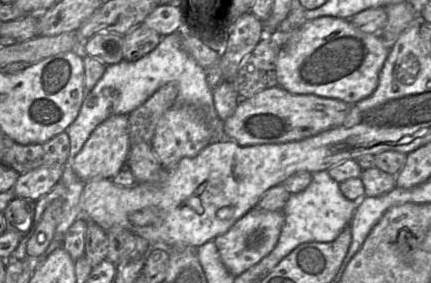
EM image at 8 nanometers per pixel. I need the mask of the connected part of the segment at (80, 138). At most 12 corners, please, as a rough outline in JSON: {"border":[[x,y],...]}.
{"border":[[181,33],[143,58],[107,65],[66,128],[81,151],[112,115],[129,115],[162,86],[226,139],[201,67]]}

